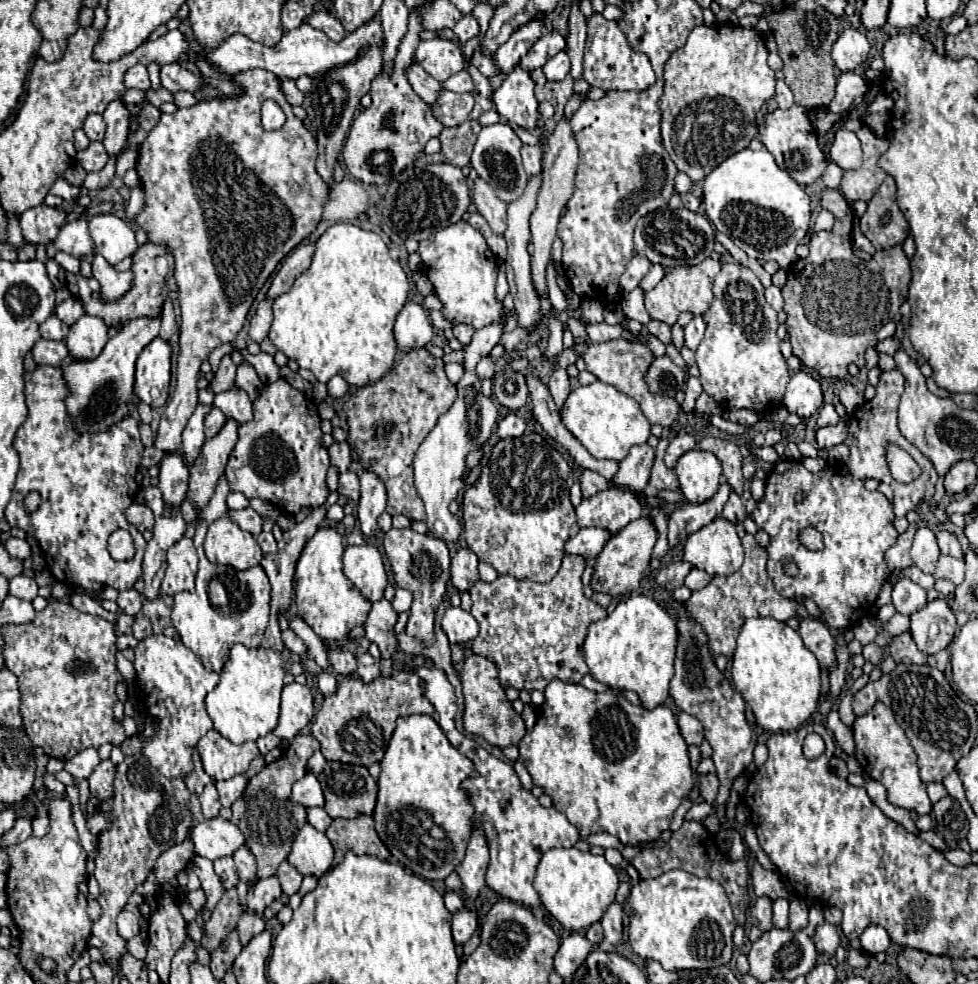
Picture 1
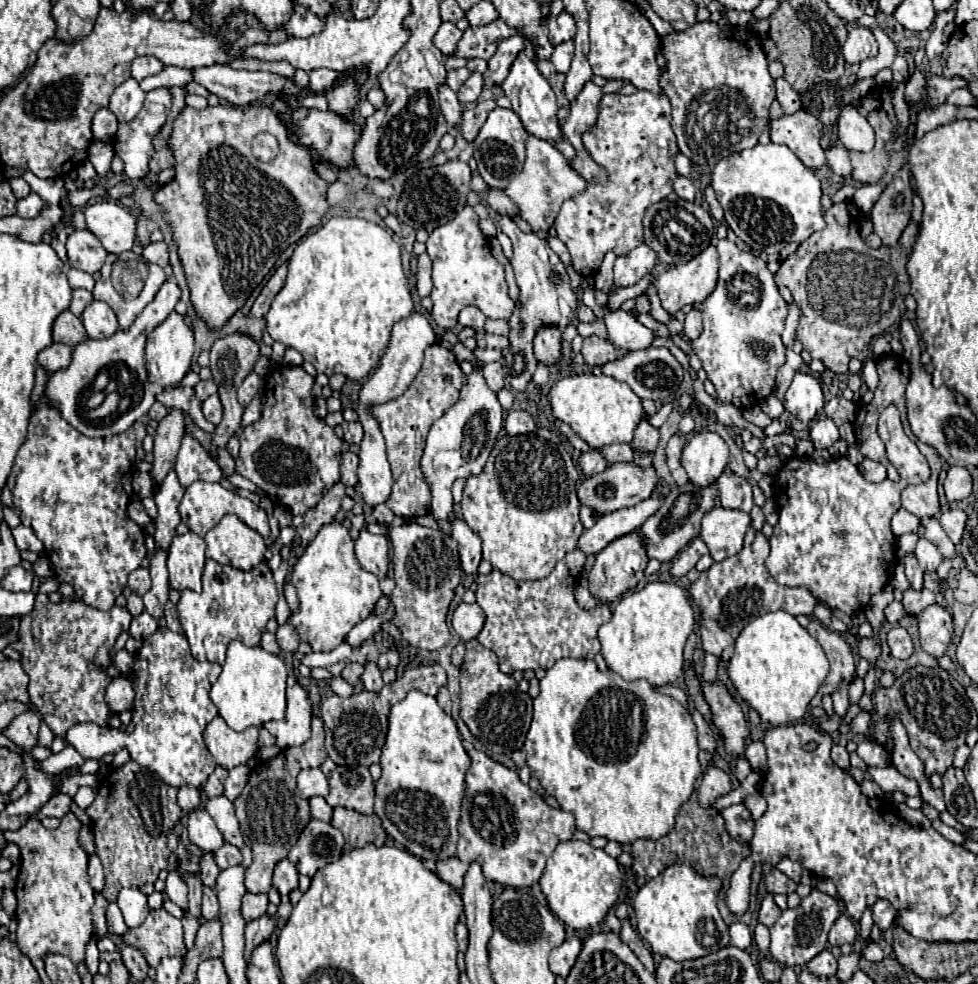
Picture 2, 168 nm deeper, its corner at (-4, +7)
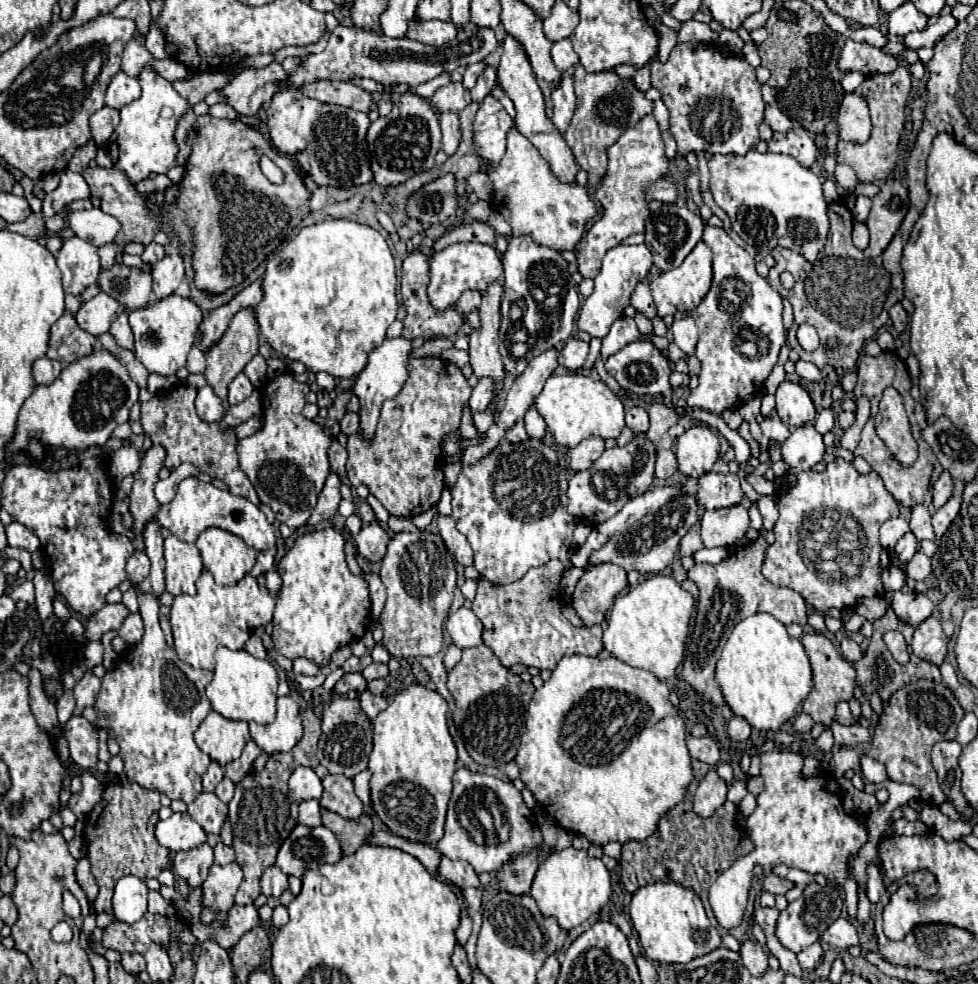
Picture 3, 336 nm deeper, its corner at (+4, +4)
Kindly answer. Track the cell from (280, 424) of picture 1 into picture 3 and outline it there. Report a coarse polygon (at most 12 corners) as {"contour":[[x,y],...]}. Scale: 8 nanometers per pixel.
{"contour":[[308,385],[262,387],[264,425],[238,443],[260,501],[306,525],[332,439],[302,417]]}

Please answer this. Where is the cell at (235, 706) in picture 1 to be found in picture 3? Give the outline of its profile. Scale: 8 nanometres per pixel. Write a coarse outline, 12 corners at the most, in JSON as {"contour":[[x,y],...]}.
{"contour":[[218,647],[206,687],[234,721],[272,723],[278,673],[270,661]]}

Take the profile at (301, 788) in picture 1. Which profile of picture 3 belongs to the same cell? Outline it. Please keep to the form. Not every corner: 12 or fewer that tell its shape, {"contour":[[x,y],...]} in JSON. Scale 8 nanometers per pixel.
{"contour":[[310,767],[292,773],[288,797],[320,799],[322,781]]}

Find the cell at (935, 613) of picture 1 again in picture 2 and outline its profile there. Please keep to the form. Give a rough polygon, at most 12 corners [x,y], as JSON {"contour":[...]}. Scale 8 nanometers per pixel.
{"contour":[[932,604],[918,616],[920,644],[942,656],[954,634],[952,614]]}

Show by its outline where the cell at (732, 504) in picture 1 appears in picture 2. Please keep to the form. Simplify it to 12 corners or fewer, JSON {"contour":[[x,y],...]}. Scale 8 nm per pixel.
{"contour":[[736,474],[718,482],[724,508],[750,512],[752,486]]}

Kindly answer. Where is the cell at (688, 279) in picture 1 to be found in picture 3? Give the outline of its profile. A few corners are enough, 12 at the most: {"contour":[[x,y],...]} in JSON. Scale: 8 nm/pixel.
{"contour":[[700,241],[650,283],[658,315],[694,311],[712,283]]}

